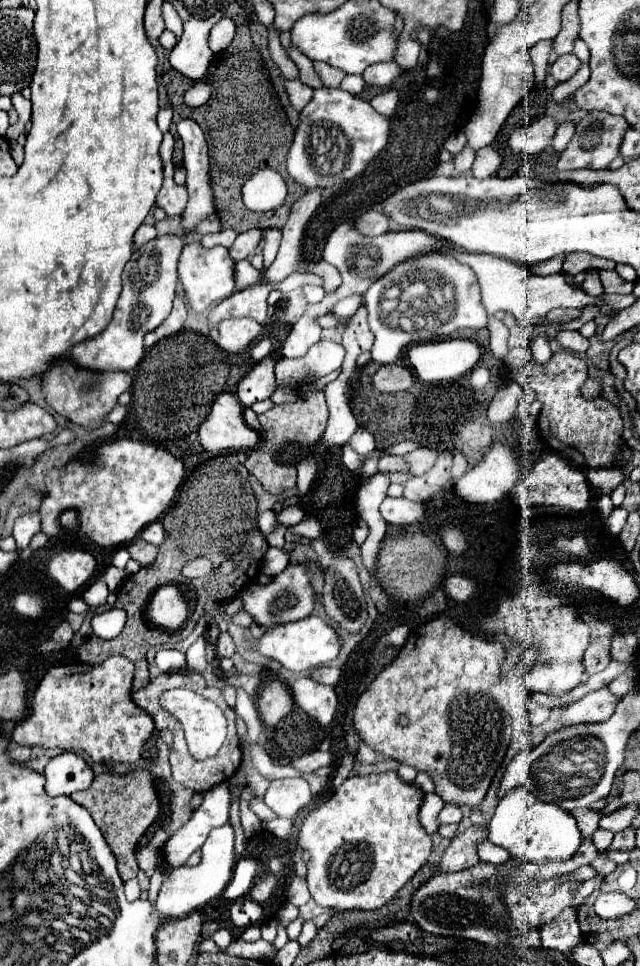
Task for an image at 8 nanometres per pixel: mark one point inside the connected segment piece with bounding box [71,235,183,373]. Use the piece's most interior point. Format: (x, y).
(149, 279)

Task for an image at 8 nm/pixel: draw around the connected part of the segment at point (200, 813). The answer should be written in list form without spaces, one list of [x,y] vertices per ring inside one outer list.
[[[223,781],[209,791],[205,791],[205,799],[201,807],[193,813],[191,821],[175,831],[165,845],[165,859],[171,867],[181,867],[187,859],[201,849],[209,831],[217,825],[227,823],[227,813],[231,805],[231,791],[229,783]]]

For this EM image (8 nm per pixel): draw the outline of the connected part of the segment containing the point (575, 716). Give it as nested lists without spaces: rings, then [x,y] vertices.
[[[607,687],[587,693],[585,697],[573,701],[567,705],[561,713],[559,725],[577,725],[577,723],[593,723],[593,721],[605,721],[613,715],[615,705],[619,703],[619,697],[613,695]]]

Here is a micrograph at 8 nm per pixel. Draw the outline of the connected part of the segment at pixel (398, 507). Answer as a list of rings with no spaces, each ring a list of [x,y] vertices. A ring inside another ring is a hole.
[[[387,497],[381,503],[381,515],[387,523],[403,527],[403,525],[417,523],[425,515],[425,507],[417,501],[407,501],[403,497],[399,497],[399,499]]]

